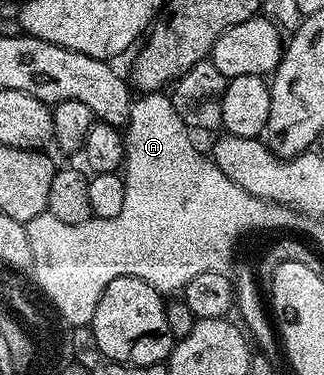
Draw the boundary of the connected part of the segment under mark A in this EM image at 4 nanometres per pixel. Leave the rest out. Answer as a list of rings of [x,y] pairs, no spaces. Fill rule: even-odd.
[[[145,92],[137,97],[132,99],[129,120],[123,130],[125,191],[119,216],[92,217],[88,222],[71,227],[46,212],[35,216],[35,220],[26,225],[33,257],[31,274],[37,277],[42,292],[53,301],[49,302],[60,321],[70,327],[89,326],[92,323],[99,296],[111,280],[131,276],[151,284],[151,288],[163,296],[169,296],[172,290],[184,291],[185,285],[195,280],[199,272],[224,271],[240,234],[248,230],[285,230],[299,219],[298,211],[251,196],[251,192],[243,192],[239,184],[231,184],[231,180],[227,180],[227,176],[223,176],[223,172],[219,172],[219,168],[206,155],[204,158],[193,147],[189,139],[190,127],[185,125],[179,112],[175,112],[168,93]]]

